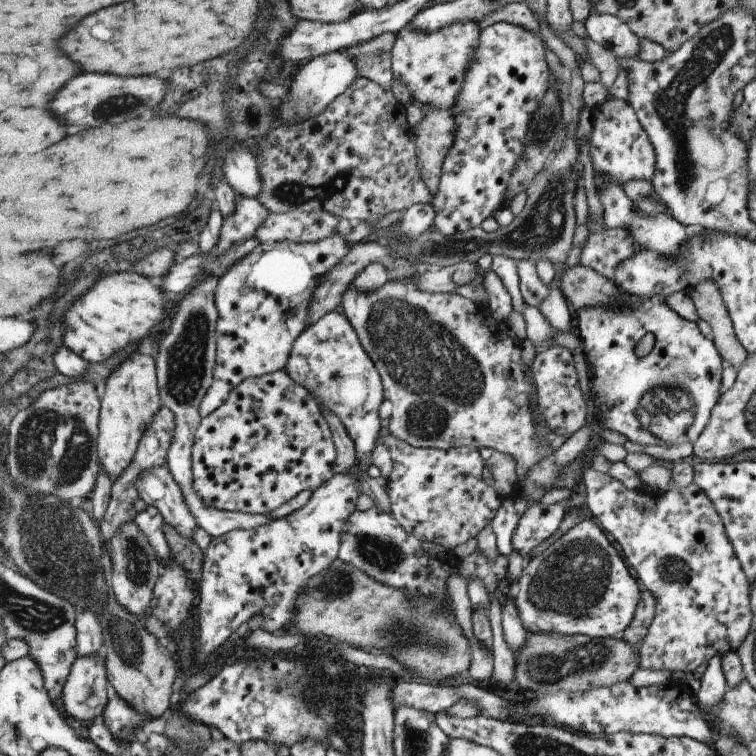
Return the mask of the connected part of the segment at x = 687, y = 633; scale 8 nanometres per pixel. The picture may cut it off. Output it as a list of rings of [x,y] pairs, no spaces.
[[[588,464],[584,467],[581,474],[581,482],[585,488],[585,504],[591,512],[592,519],[597,522],[601,530],[609,537],[609,539],[616,545],[619,550],[621,558],[627,565],[629,571],[643,590],[647,590],[655,600],[655,613],[651,623],[649,624],[646,636],[642,640],[642,644],[638,646],[638,666],[641,669],[651,671],[668,671],[673,673],[675,671],[693,672],[699,664],[708,662],[713,656],[718,655],[722,657],[723,654],[736,650],[740,643],[745,639],[749,631],[752,613],[750,612],[748,595],[751,592],[751,584],[747,581],[745,574],[741,571],[739,562],[734,556],[733,548],[727,539],[725,528],[718,513],[714,510],[710,499],[704,494],[700,487],[694,483],[690,483],[685,487],[673,487],[667,491],[651,491],[645,489],[627,490],[621,482],[611,478],[608,474],[596,472],[591,469]]]

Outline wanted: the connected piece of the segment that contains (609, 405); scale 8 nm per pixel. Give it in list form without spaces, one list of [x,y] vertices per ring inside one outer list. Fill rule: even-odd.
[[[620,292],[624,298],[624,306],[615,309],[603,309],[602,307],[588,307],[581,308],[577,312],[577,326],[575,327],[575,333],[580,338],[580,346],[583,349],[583,354],[585,357],[585,362],[587,363],[587,374],[589,376],[589,382],[591,386],[591,396],[590,402],[592,403],[592,414],[595,414],[595,420],[597,420],[598,428],[607,428],[608,430],[613,430],[623,435],[627,440],[632,442],[637,442],[639,444],[646,445],[647,443],[652,443],[653,445],[663,446],[663,445],[673,445],[683,444],[684,442],[693,442],[697,439],[697,436],[701,433],[701,430],[707,425],[711,410],[718,400],[719,387],[720,387],[720,375],[724,363],[719,357],[717,350],[714,345],[704,338],[699,332],[695,323],[684,320],[680,318],[674,311],[671,311],[665,304],[664,298],[655,296],[651,299],[639,299],[631,297],[626,293]],[[651,333],[655,337],[655,343],[653,348],[647,356],[643,358],[637,358],[635,356],[634,348],[635,344],[641,340],[641,338],[647,334]]]

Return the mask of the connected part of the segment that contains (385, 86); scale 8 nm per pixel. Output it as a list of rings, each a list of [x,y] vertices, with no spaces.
[[[390,33],[379,34],[372,40],[343,50],[354,60],[358,76],[375,82],[383,91],[390,91],[390,51],[394,38]]]

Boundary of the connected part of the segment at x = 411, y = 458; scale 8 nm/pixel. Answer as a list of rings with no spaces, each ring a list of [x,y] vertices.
[[[392,436],[383,438],[383,445],[389,452],[392,463],[391,473],[385,478],[386,494],[390,505],[390,516],[406,531],[406,534],[435,545],[453,549],[470,538],[476,538],[482,529],[491,523],[495,512],[502,504],[503,496],[497,495],[491,486],[482,480],[483,461],[477,449],[458,447],[457,449],[433,449],[413,447]]]

